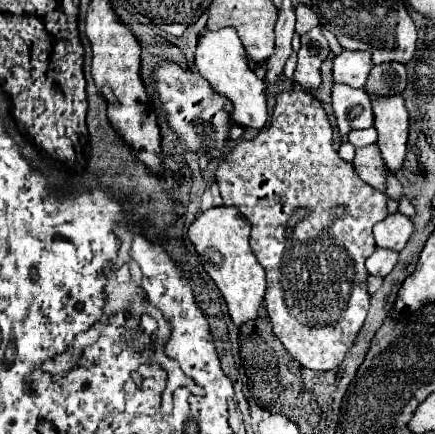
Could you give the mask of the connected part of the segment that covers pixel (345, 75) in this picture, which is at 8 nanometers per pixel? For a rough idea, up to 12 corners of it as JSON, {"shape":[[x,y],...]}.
{"shape":[[343,49],[333,61],[335,83],[363,87],[371,55]]}

